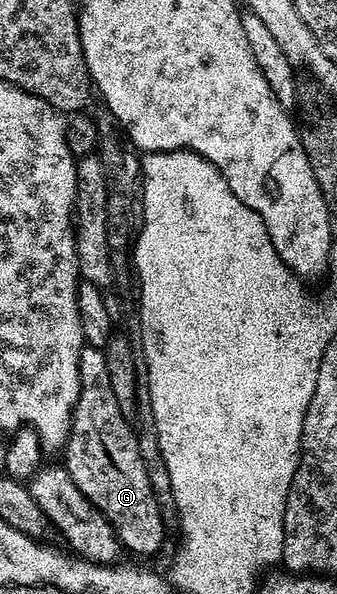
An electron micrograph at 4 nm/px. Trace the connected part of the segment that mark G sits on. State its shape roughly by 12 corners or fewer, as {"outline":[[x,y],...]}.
{"outline":[[103,350],[80,351],[62,463],[121,544],[166,528]]}

